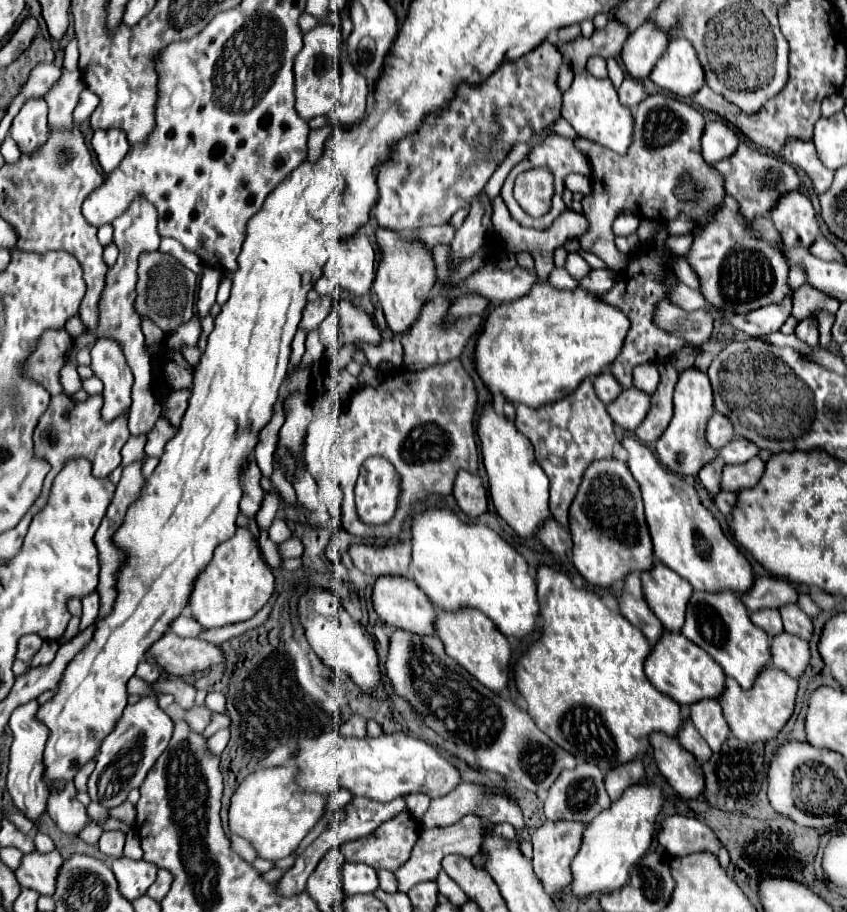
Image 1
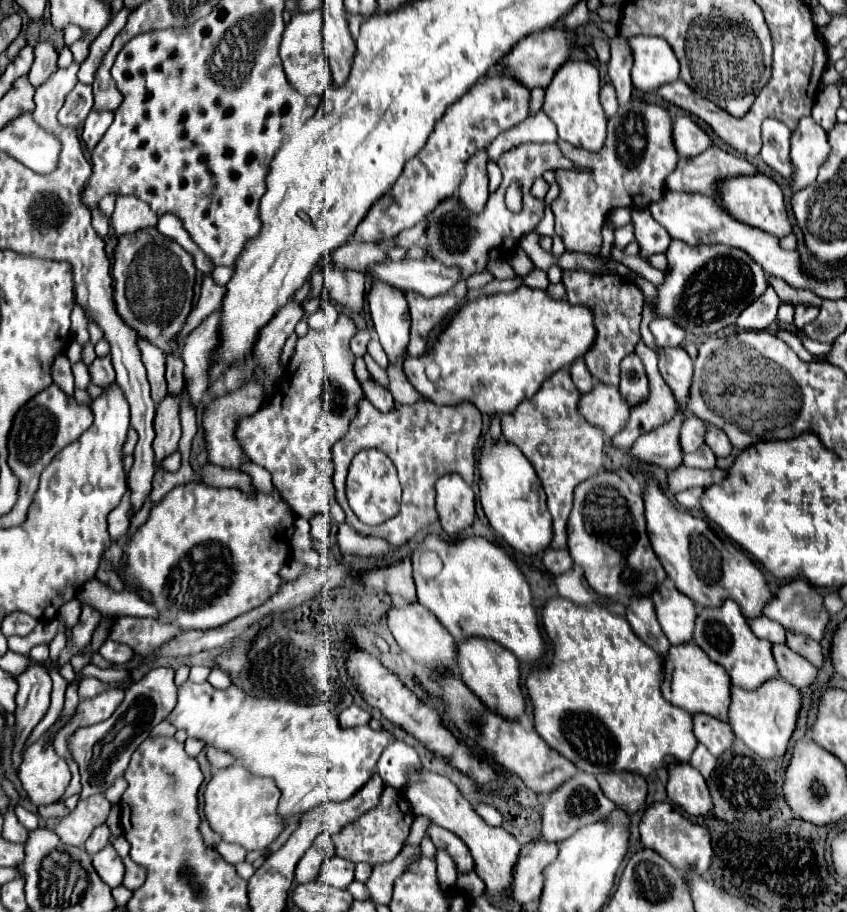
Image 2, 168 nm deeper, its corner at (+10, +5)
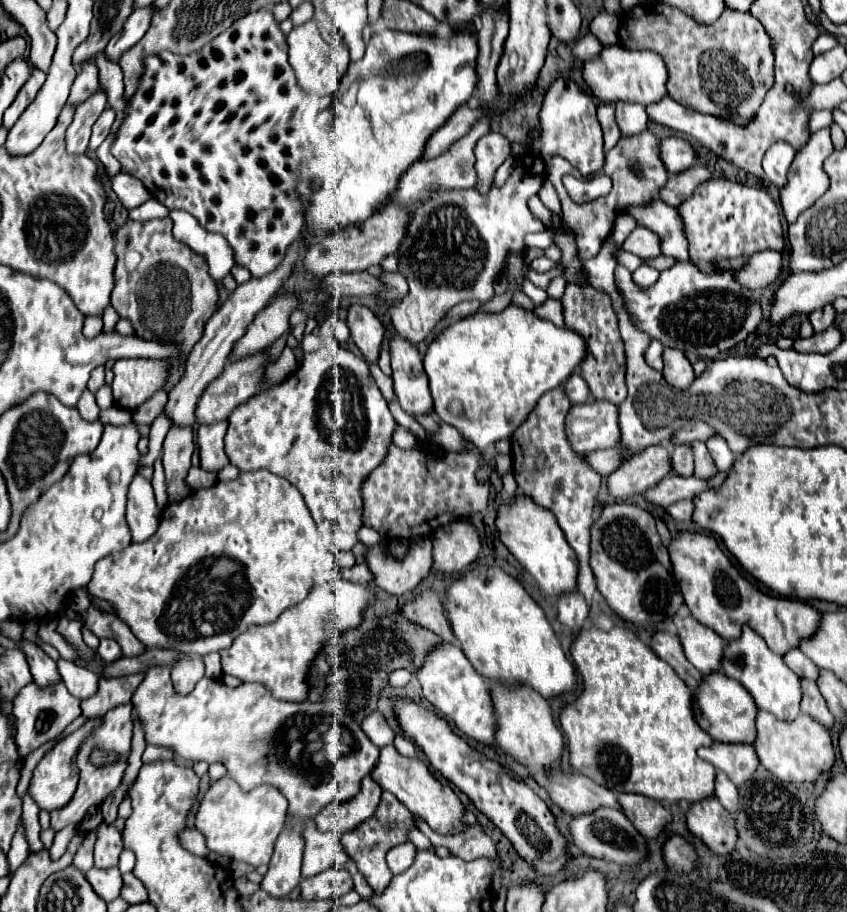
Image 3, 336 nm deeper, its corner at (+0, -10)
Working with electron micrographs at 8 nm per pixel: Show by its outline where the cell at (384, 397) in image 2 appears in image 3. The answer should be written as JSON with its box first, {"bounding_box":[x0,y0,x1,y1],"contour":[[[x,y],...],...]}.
{"bounding_box":[393,425,417,449],"contour":[[[397,425],[395,433],[393,433],[393,443],[397,447],[401,447],[401,449],[409,449],[409,447],[415,447],[417,439],[415,439],[415,435],[411,431],[405,431],[405,427]]]}

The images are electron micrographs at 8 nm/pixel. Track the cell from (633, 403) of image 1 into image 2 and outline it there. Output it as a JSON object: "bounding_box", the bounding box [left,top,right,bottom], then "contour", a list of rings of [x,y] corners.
{"bounding_box":[579,384,629,436],"contour":[[[595,384],[591,392],[583,394],[579,400],[581,416],[601,428],[607,436],[615,436],[629,420],[629,406],[621,398],[615,386]]]}

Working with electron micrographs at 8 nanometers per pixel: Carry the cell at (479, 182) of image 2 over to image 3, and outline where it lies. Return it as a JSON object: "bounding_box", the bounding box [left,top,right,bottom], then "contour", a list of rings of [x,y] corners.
{"bounding_box":[475,133,511,195],"contour":[[[487,133],[475,145],[475,171],[477,171],[477,185],[475,189],[481,195],[487,195],[493,187],[495,171],[499,165],[511,157],[511,143],[499,133]]]}

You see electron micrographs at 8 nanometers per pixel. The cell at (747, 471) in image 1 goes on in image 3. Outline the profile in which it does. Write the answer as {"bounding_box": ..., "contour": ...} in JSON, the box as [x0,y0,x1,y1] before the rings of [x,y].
{"bounding_box":[643,475,713,507],"contour":[[[667,475],[667,479],[659,481],[657,487],[651,487],[643,493],[643,497],[655,505],[669,507],[671,503],[677,503],[681,499],[695,499],[701,491],[713,489],[707,481],[701,481],[697,477],[681,477],[681,475]]]}

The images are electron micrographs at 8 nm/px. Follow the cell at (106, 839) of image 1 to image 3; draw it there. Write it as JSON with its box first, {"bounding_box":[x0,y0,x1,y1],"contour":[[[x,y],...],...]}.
{"bounding_box":[95,823,123,869],"contour":[[[101,823],[97,827],[97,843],[95,843],[95,867],[109,869],[115,867],[119,861],[119,853],[123,851],[121,833],[111,827],[109,823]]]}

